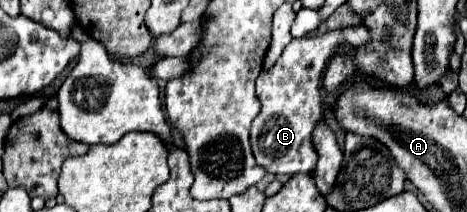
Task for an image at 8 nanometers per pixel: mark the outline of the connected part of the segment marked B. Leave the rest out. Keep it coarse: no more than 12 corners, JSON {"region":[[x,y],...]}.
{"region":[[364,25],[292,39],[256,81],[256,163],[272,175],[318,161],[322,75]]}

